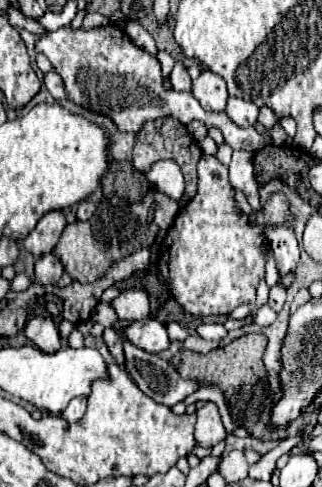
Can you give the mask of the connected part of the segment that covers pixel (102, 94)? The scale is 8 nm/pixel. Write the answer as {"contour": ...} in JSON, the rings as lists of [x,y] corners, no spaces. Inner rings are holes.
{"contour":[[[103,26],[93,30],[59,28],[57,32],[49,32],[47,36],[39,38],[37,52],[43,52],[55,66],[55,72],[65,82],[67,96],[75,104],[111,116],[113,122],[125,132],[139,132],[147,120],[173,116],[183,124],[199,120],[205,126],[219,128],[225,142],[233,150],[247,150],[255,154],[271,144],[269,134],[259,134],[253,126],[241,128],[233,124],[225,112],[205,112],[191,92],[165,90],[159,60],[135,46],[117,26]]]}

